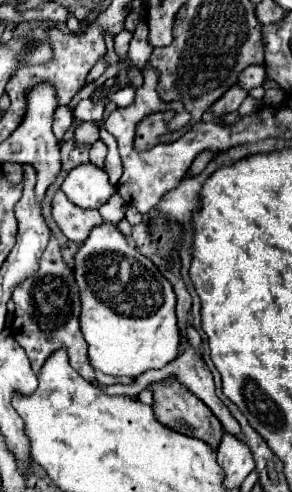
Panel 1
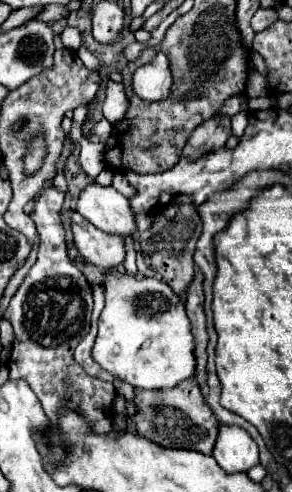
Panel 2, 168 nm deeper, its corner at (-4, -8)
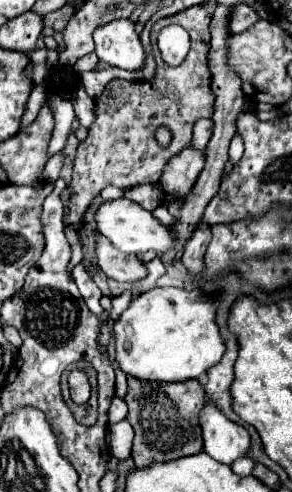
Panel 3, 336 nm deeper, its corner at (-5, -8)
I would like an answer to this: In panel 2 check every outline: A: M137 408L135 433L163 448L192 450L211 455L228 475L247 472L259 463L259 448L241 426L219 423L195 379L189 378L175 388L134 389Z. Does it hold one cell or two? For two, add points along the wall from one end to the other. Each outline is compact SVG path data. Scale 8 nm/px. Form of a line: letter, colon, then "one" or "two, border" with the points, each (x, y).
A: two, border (218, 422), (215, 438), (211, 454)

